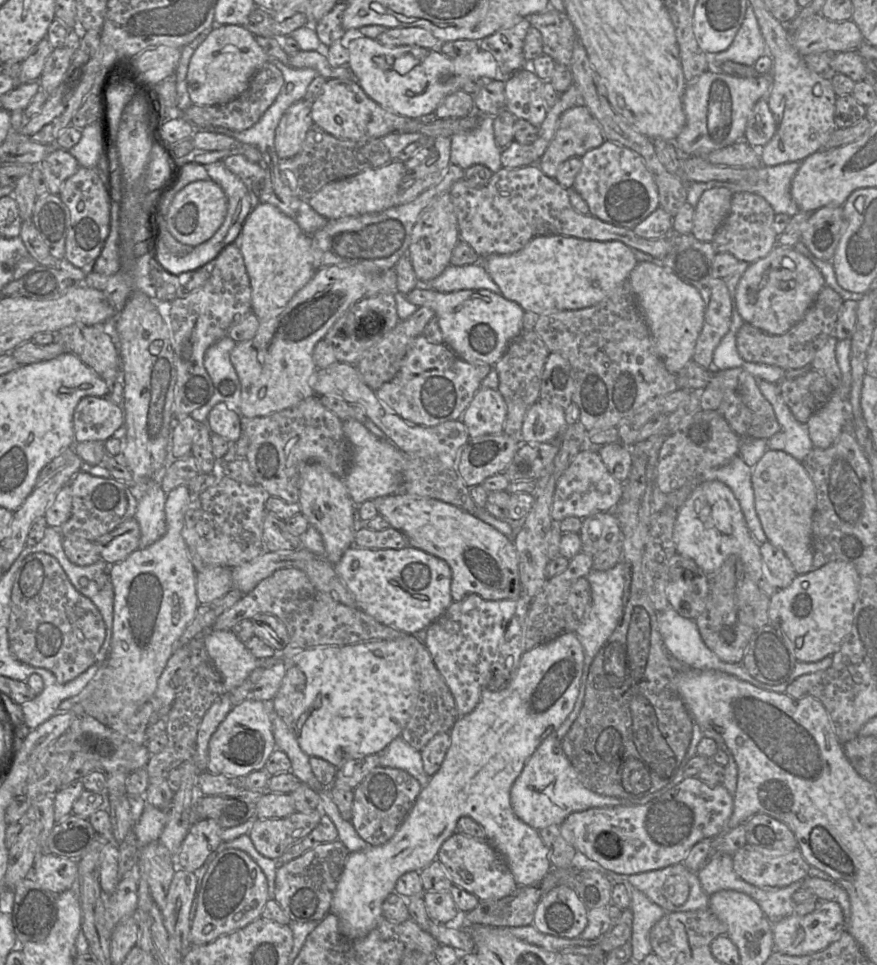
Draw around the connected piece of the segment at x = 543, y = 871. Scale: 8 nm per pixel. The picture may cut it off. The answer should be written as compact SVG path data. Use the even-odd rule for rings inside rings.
M563 632L554 640L539 645L531 650L525 651L519 661L518 667L512 676L512 678L507 682L506 686L500 690L492 691L485 689L482 691L481 699L475 709L469 714L459 716L455 724L449 731L451 744L446 752L446 756L440 769L430 776L429 783L422 788L416 801L410 810L409 814L400 825L394 836L388 840L386 843L379 846L368 846L367 848L351 852L346 860L343 872L338 881L337 887L335 889L333 899L331 902L330 913L335 914L339 919L339 930L340 932L350 940L356 940L366 936L371 930L373 930L379 920L383 917L382 905L385 899L395 891L395 885L399 877L410 871L420 872L425 867L427 867L431 862L433 862L438 855L438 851L443 844L443 842L449 838L455 831L457 821L459 818L467 816L479 823L486 833L486 840L492 845L492 847L504 858L507 863L516 883L519 885L529 886L534 883L541 881L551 870L552 865L549 860L549 850L544 844L539 831L530 827L522 820L520 820L514 813L511 801L510 801L510 791L514 781L517 779L527 761L530 759L532 754L538 748L538 746L546 739L552 732L556 731L561 724L566 720L568 715L571 713L574 704L576 702L577 696L580 690L581 676L584 668L584 650L579 642L575 632Z

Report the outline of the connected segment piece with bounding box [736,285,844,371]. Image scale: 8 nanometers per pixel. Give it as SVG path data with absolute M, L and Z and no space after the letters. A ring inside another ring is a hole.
M826 285L802 320L783 335L770 335L744 323L736 334L738 353L746 362L778 366L785 371L810 366L817 351L833 336L843 303L841 296Z

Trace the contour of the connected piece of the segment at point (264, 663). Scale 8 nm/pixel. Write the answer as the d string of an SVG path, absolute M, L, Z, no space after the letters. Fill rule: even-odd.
M209 630L202 637L208 656L221 677L224 692L227 693L248 679L254 669L265 669L283 662L282 658L275 658L274 655L265 659L256 658L231 630Z

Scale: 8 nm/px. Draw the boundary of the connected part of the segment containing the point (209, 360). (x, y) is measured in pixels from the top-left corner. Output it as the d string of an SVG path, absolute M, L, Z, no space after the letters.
M225 336L205 352L204 367L212 380L214 393L204 406L189 414L199 423L207 423L210 411L218 403L225 403L230 410L239 415L241 384L230 361L230 353L236 343Z

